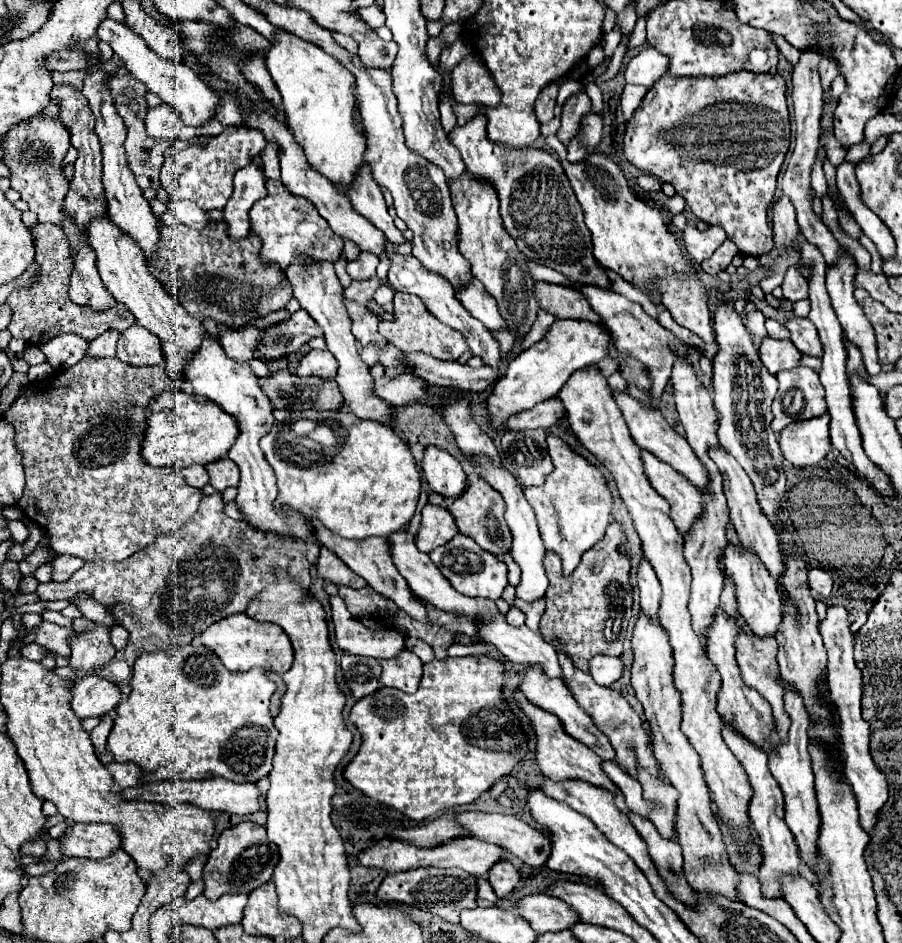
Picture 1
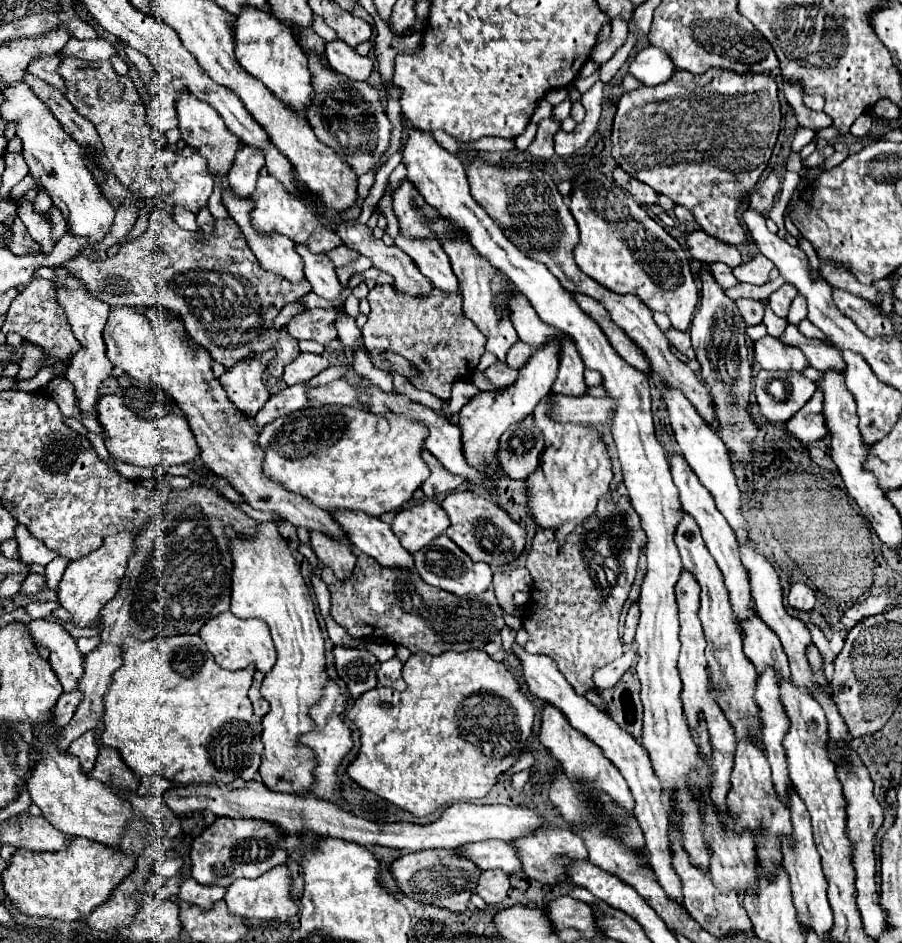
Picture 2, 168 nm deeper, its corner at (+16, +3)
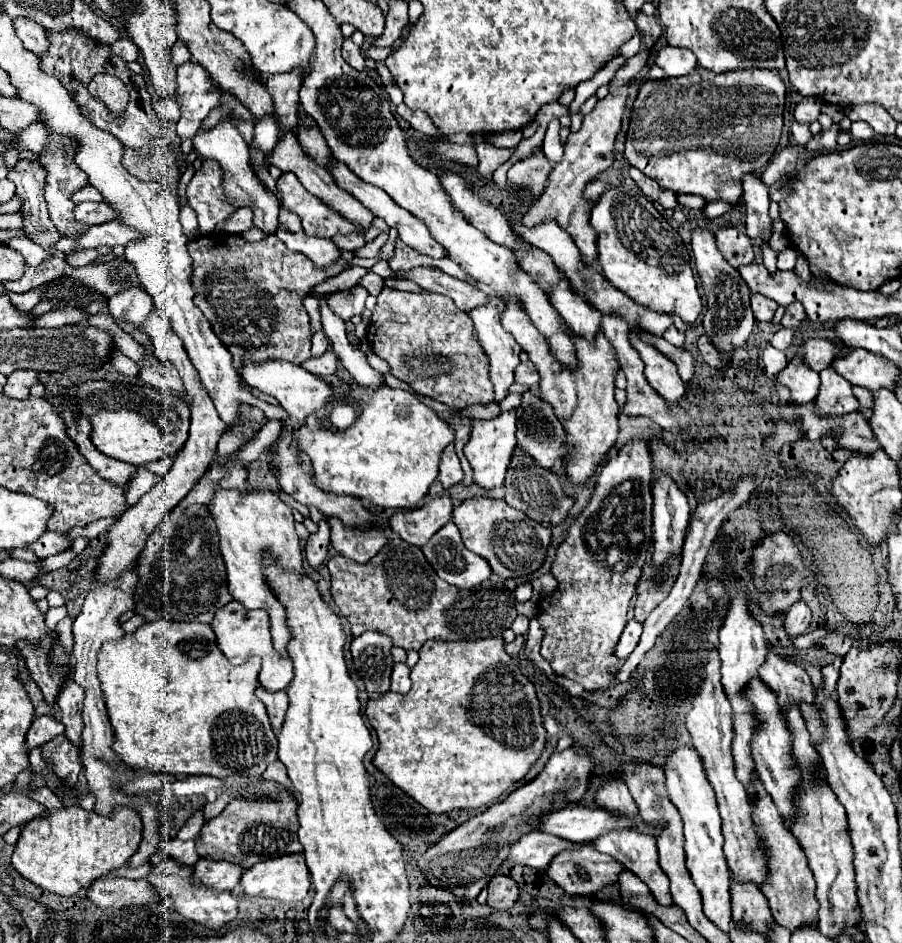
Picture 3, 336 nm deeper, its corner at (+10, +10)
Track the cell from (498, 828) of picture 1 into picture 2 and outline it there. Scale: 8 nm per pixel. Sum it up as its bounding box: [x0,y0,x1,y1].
[510,825,588,885]

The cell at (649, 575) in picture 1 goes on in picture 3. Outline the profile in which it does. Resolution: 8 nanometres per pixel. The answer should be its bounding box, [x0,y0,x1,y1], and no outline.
[614,620,642,658]

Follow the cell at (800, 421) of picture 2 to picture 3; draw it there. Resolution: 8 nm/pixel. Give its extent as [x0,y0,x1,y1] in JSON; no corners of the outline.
[814,368,858,416]

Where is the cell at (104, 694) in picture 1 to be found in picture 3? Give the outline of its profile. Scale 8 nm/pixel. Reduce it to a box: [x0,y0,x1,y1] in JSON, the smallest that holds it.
[26,716,64,752]

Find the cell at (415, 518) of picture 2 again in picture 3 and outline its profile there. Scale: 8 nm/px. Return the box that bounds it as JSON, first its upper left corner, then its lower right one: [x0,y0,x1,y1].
[390,496,452,546]

